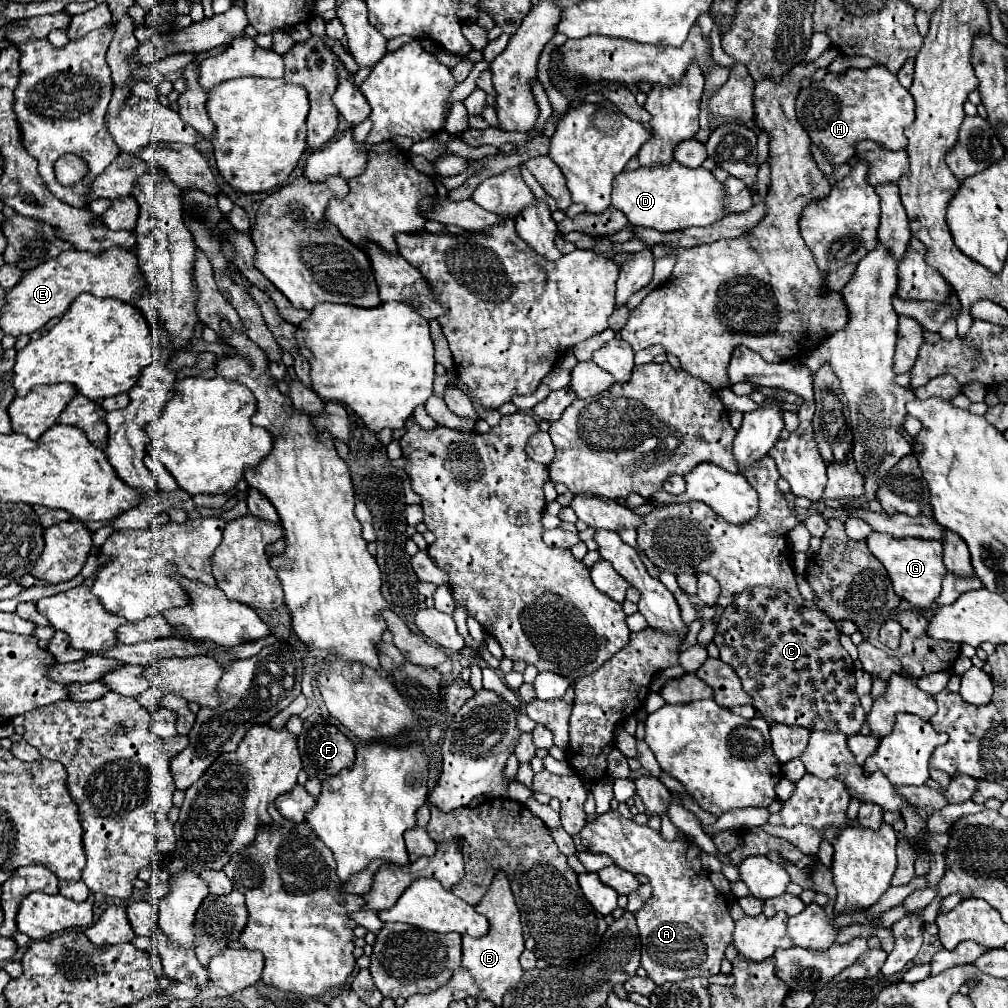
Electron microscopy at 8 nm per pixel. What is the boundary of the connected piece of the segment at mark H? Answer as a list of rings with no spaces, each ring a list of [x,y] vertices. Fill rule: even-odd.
[[[873,66],[867,70],[849,68],[843,74],[827,72],[823,80],[803,86],[797,96],[797,118],[801,126],[807,130],[811,142],[823,150],[827,162],[831,166],[837,166],[849,162],[855,156],[855,144],[859,140],[873,140],[879,142],[881,146],[887,146],[889,150],[905,150],[907,138],[903,130],[915,120],[915,102],[909,90],[899,86],[897,76],[891,74],[885,66]]]

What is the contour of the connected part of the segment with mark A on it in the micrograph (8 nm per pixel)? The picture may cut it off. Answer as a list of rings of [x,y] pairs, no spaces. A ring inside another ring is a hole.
[[[609,810],[587,822],[581,830],[581,838],[593,844],[593,852],[611,856],[619,870],[645,874],[649,878],[653,894],[645,906],[635,912],[635,920],[643,948],[641,966],[655,984],[661,986],[665,982],[719,974],[721,958],[731,942],[733,920],[723,894],[715,890],[707,870],[703,870],[701,882],[701,848],[693,840],[683,836],[675,842],[663,842],[659,832],[623,818],[617,810]]]

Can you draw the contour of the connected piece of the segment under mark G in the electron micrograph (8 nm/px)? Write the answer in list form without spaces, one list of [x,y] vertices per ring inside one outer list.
[[[871,532],[867,536],[867,546],[871,554],[885,566],[893,590],[899,598],[911,602],[917,608],[931,608],[935,598],[941,592],[941,580],[945,576],[945,566],[943,566],[943,544],[939,540],[923,540],[923,538],[893,538],[891,534],[881,534],[881,532]]]

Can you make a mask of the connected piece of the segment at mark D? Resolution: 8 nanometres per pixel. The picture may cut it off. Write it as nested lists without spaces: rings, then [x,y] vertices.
[[[671,162],[671,166],[639,166],[637,170],[629,172],[623,170],[615,176],[613,182],[613,194],[611,194],[611,206],[621,210],[631,226],[643,226],[643,228],[655,228],[659,232],[671,232],[681,230],[689,226],[709,226],[711,222],[717,222],[719,218],[725,218],[725,190],[723,184],[715,180],[715,176],[705,168],[687,168],[679,166],[677,162]]]

